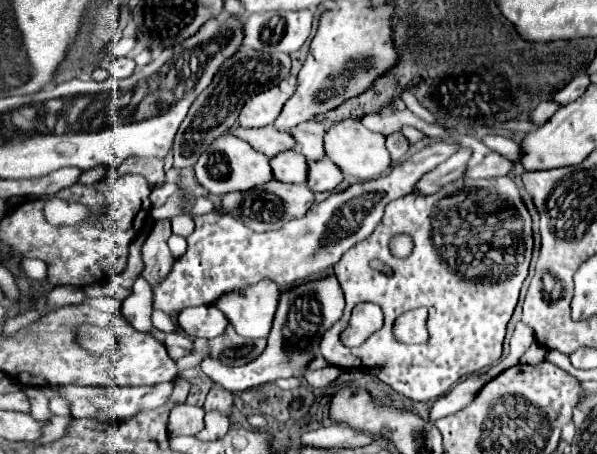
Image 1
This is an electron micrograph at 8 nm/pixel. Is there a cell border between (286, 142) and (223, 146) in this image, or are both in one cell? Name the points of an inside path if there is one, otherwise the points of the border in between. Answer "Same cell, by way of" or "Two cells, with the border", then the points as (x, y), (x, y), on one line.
Two cells, with the border (231, 132), (236, 137), (249, 143), (256, 151), (271, 158)

